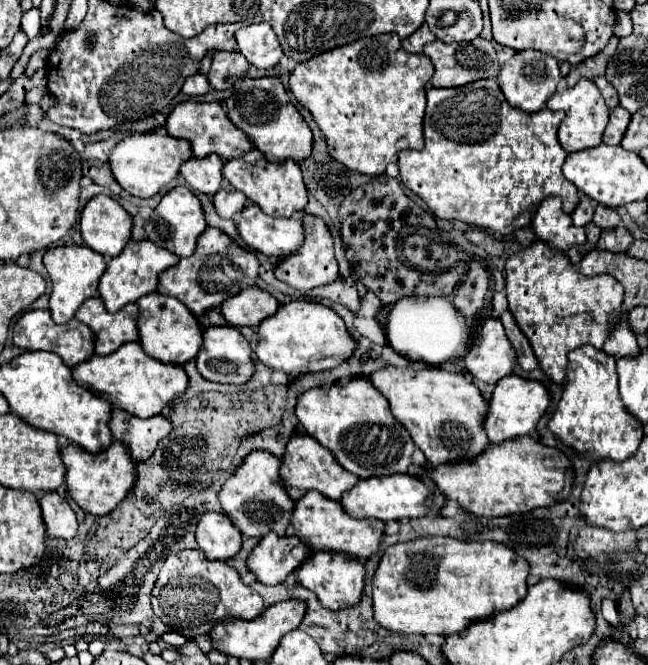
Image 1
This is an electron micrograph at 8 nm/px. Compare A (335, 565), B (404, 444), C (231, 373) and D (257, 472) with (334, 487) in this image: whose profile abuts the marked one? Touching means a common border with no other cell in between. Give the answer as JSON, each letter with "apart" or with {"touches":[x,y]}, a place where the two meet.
{"A":"apart","B":{"touches":[332,455]},"C":"apart","D":{"touches":[282,484]}}

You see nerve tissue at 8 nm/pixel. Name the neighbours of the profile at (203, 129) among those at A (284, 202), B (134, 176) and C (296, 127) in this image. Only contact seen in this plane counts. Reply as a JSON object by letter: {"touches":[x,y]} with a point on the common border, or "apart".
{"A":{"touches":[240,156]},"B":{"touches":[180,138]},"C":{"touches":[239,129]}}

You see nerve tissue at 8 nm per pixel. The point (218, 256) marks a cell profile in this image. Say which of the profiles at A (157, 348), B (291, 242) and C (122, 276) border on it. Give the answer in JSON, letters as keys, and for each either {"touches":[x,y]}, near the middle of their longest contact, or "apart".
{"A":{"touches":[178,300]},"B":{"touches":[249,248]},"C":{"touches":[163,271]}}

